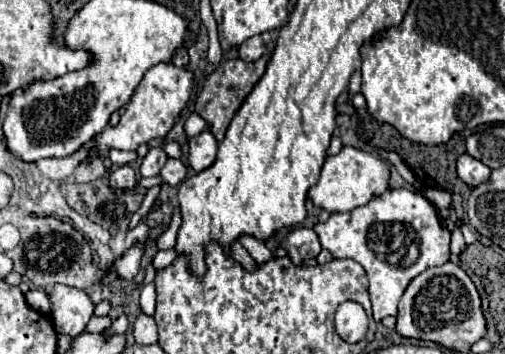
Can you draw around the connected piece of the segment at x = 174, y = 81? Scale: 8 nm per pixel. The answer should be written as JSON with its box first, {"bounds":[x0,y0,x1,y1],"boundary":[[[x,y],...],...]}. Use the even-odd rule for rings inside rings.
{"bounds":[89,62,193,156],"boundary":[[[161,62],[147,70],[143,76],[143,82],[135,88],[135,94],[131,96],[125,114],[121,116],[117,126],[109,126],[99,134],[99,144],[95,144],[95,150],[91,150],[89,156],[103,156],[109,148],[117,150],[137,150],[139,144],[147,144],[153,138],[163,138],[175,124],[175,118],[189,102],[193,88],[193,72],[189,68],[179,68],[173,62]]]}

